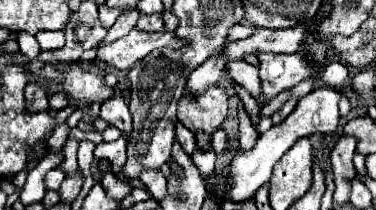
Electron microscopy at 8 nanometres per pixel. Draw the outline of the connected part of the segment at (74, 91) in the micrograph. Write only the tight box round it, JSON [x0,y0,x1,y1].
[62,48,114,102]

